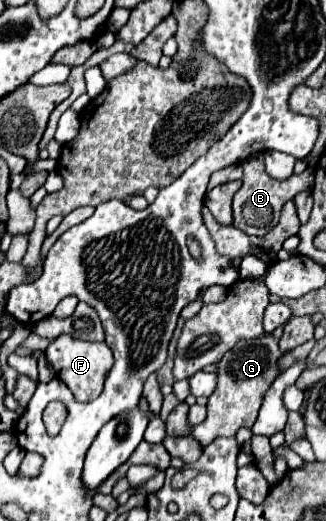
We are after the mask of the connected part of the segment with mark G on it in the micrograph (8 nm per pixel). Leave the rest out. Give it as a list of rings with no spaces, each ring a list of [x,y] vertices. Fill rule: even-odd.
[[[271,334],[253,340],[241,340],[225,354],[217,370],[217,388],[207,402],[207,418],[191,432],[201,448],[209,446],[217,436],[233,436],[239,428],[251,428],[255,424],[265,392],[281,374],[279,358],[283,354],[285,352],[279,350],[279,340]]]

